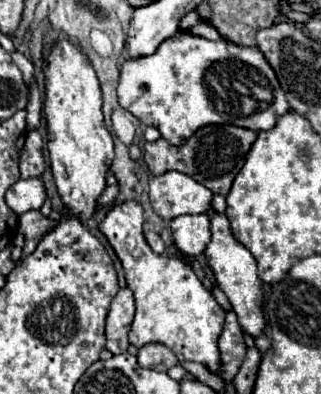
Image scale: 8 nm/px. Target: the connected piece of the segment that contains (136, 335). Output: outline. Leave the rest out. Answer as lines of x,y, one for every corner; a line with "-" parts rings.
126,201
122,205
116,205
106,219
100,223
100,231
108,237
110,245
114,247
116,255
122,261
124,267
124,275
126,275
126,283
128,287
134,291
134,299
136,299
136,317
132,321
132,329
130,329
130,343
134,347
144,347
148,343
160,343
166,345
168,349
174,351
174,355
178,357
178,361
194,361
194,363
202,363
206,365
212,373
218,373
220,369
220,351
218,351
218,337
222,333
222,325
224,325
224,309
218,305
218,301
214,299
214,295
200,283
200,279
196,277
196,273
180,259
170,259
166,255
156,255
150,245
146,243
144,235
142,235
142,223
144,223
144,213
142,213
142,205
138,205
136,201

